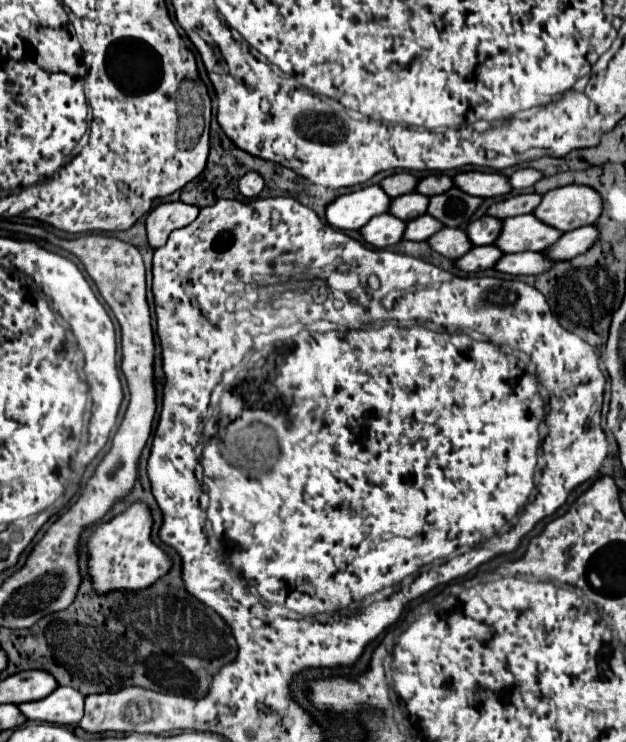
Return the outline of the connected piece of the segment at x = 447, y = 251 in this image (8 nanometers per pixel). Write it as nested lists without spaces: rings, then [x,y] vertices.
[[[443,228],[435,232],[435,236],[427,240],[427,244],[449,260],[457,260],[467,250],[471,250],[471,242],[467,240],[467,234],[459,228]]]

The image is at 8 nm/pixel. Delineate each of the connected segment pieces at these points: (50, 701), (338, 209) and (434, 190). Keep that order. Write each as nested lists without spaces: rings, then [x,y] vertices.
[[[55,688],[47,698],[19,704],[27,720],[41,720],[49,724],[69,726],[83,718],[83,696],[75,688]]]
[[[365,186],[361,190],[337,196],[327,208],[325,218],[339,230],[361,230],[373,216],[389,210],[391,198],[379,186]]]
[[[431,174],[431,176],[417,182],[415,192],[423,194],[423,196],[435,196],[435,194],[447,192],[451,186],[453,184],[451,184],[451,178],[447,174]]]

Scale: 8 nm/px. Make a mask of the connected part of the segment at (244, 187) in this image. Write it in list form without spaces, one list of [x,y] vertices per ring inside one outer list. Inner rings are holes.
[[[245,174],[241,180],[239,180],[239,192],[253,200],[257,198],[257,194],[263,190],[263,178],[259,174]]]

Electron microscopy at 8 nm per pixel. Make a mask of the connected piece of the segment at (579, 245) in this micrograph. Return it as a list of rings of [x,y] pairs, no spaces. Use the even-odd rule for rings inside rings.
[[[583,226],[563,234],[555,244],[551,244],[551,248],[545,248],[543,252],[549,260],[565,262],[587,252],[587,248],[591,248],[591,244],[595,242],[595,236],[599,236],[599,232],[595,232],[595,226]]]

